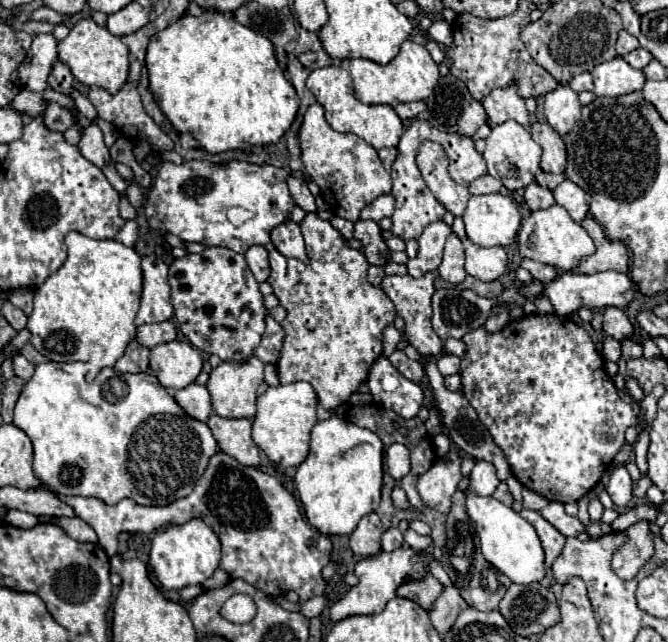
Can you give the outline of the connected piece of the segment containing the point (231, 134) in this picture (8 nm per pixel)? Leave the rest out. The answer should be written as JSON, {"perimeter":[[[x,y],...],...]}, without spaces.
{"perimeter":[[[205,11],[199,17],[179,17],[151,39],[145,61],[149,89],[163,115],[179,133],[193,135],[199,147],[207,153],[277,143],[291,127],[299,109],[299,97],[277,65],[273,43],[249,27],[227,19],[221,11]]]}

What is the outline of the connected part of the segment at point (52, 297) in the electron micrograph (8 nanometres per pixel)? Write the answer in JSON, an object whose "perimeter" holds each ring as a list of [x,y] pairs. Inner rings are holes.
{"perimeter":[[[71,231],[65,237],[65,245],[69,257],[63,267],[34,290],[33,313],[27,323],[27,329],[31,331],[31,343],[49,361],[89,361],[95,355],[95,365],[99,365],[99,369],[113,367],[135,335],[133,321],[139,309],[143,283],[141,255],[133,247],[123,247],[123,243],[113,239],[89,239],[77,231]]]}

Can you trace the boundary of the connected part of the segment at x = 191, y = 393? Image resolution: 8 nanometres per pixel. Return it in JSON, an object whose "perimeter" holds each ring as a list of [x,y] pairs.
{"perimeter":[[[191,383],[185,389],[173,391],[173,399],[187,415],[191,415],[197,421],[205,423],[211,415],[211,395],[203,385]]]}

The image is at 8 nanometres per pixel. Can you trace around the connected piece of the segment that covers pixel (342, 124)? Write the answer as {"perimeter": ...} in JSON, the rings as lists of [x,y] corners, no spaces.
{"perimeter":[[[329,65],[329,67],[321,67],[321,69],[311,71],[307,77],[307,87],[315,95],[315,99],[323,105],[325,119],[335,131],[355,133],[375,149],[397,145],[397,141],[403,133],[403,123],[397,117],[397,113],[389,105],[365,105],[365,103],[361,103],[353,93],[351,75],[345,67]]]}

